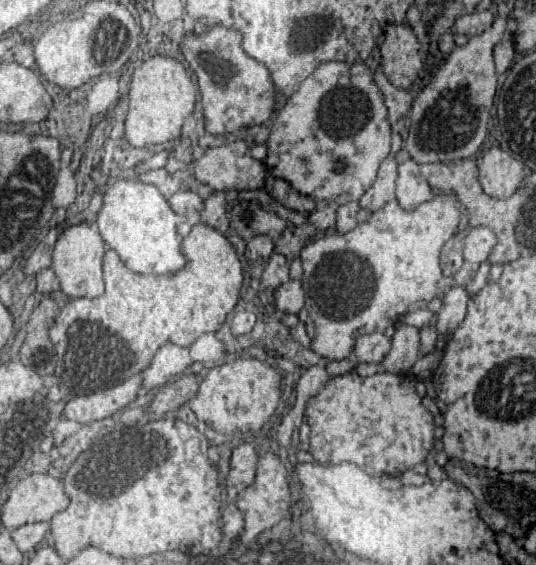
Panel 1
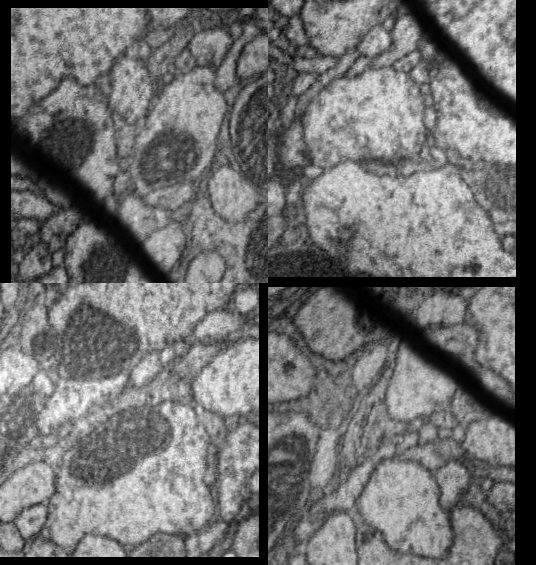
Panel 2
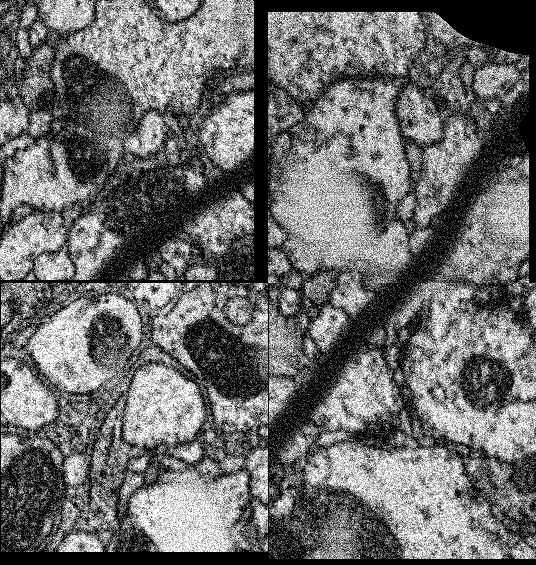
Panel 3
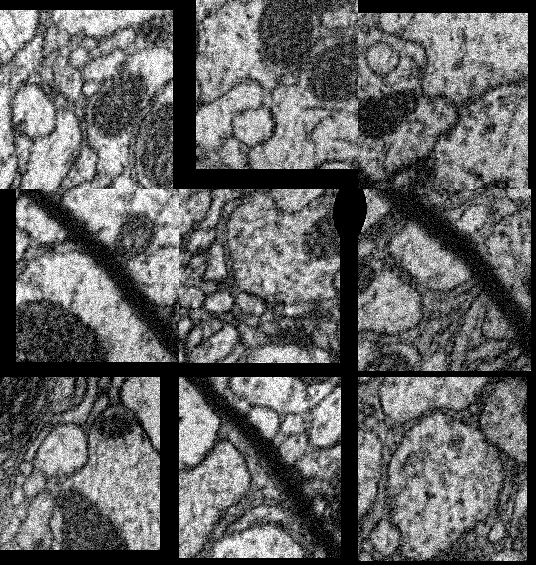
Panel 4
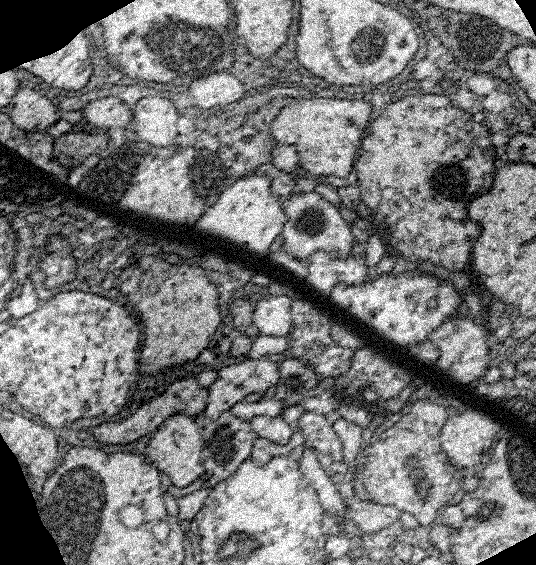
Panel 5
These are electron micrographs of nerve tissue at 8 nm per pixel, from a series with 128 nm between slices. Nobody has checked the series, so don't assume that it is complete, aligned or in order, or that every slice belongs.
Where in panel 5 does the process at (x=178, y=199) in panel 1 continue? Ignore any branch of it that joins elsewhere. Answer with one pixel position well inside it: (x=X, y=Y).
(x=312, y=224)

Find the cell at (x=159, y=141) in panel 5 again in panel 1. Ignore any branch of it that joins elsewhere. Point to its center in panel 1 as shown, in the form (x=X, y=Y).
(x=76, y=258)

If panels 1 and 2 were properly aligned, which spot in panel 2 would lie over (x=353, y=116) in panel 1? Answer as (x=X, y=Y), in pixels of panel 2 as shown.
(x=74, y=149)

